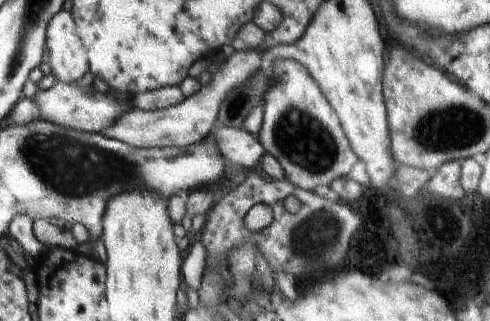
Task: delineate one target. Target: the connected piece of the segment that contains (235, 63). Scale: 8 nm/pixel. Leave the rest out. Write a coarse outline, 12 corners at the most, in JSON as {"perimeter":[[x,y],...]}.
{"perimeter":[[262,46],[228,53],[210,81],[163,110],[130,110],[102,134],[135,148],[204,142]]}

